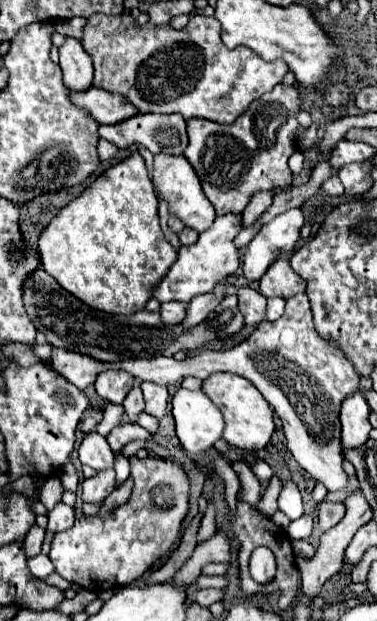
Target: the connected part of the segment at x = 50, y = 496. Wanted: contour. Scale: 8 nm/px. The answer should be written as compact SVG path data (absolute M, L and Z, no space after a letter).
M48 477L48 479L42 483L42 487L40 487L38 499L40 499L40 503L50 511L50 509L62 499L62 493L64 493L64 489L62 489L62 485L60 485L60 479L58 479L58 477Z

